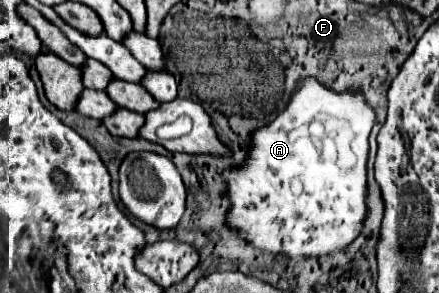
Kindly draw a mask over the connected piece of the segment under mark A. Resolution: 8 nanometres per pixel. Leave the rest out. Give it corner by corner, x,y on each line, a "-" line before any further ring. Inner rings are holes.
305,78
301,80
301,86
299,90
293,94
291,102
287,104
287,108
277,114
277,118
267,124
265,128
259,128
251,142
249,142
249,160
241,166
241,168
233,168
231,172
225,174
227,178
227,186
229,186
229,200
231,200
231,210
229,210
229,226
233,226
235,230
241,232
241,236
257,246
257,248
263,248
271,254
281,254
285,252
287,256
291,258
307,258
307,256
327,256
331,252
341,252
347,244
353,242
353,238
357,238
359,230
361,230
361,222
365,218
365,182
367,182
367,170
365,170
365,164
367,164
367,152
369,152
369,132
371,132
371,126
375,124
375,112
373,108
365,102
365,98
359,94
359,92
343,92
343,94
337,94
333,90
327,90
323,84
319,84
317,80
313,78

